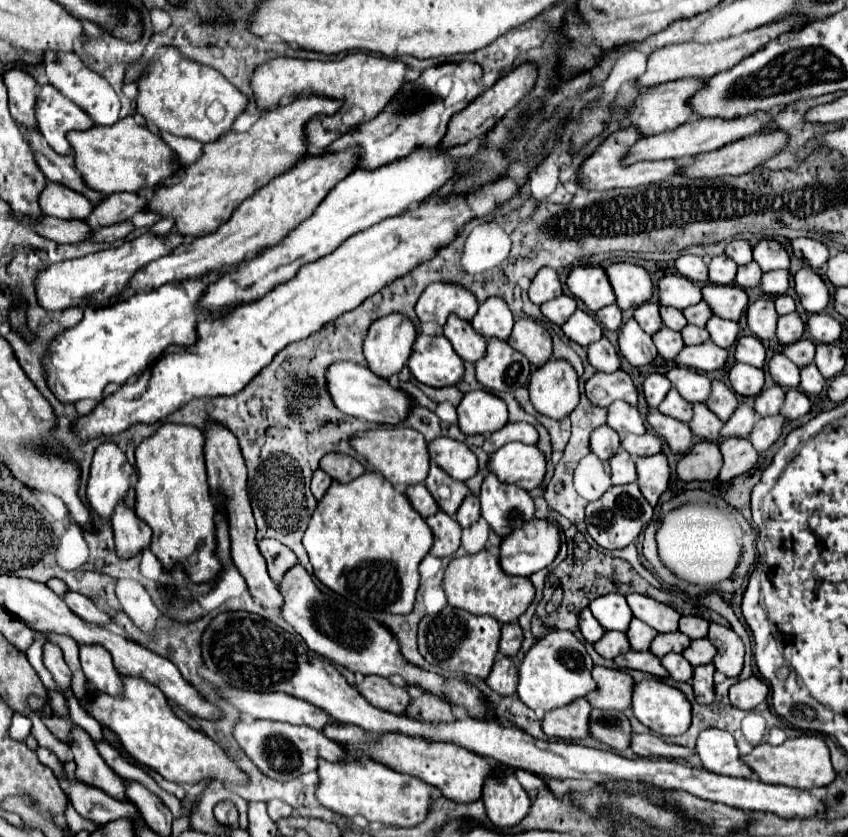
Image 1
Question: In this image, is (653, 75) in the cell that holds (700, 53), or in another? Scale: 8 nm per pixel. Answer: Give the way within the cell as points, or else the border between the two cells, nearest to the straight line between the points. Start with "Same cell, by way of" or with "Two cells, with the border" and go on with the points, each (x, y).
Same cell, by way of (677, 67)

